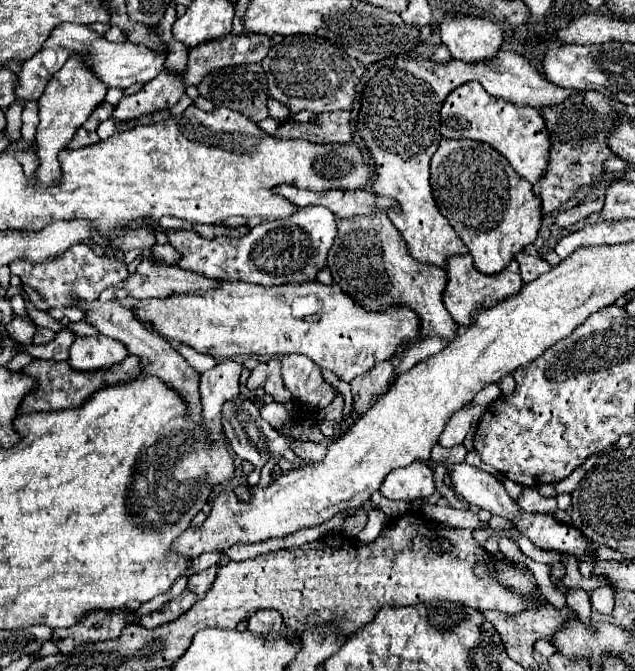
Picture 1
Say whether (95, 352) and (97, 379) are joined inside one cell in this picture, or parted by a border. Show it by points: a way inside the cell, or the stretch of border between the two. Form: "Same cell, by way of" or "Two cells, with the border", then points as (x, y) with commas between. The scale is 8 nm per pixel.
Two cells, with the border (68, 361), (68, 364), (74, 370), (105, 370), (106, 368), (121, 364), (129, 355)

